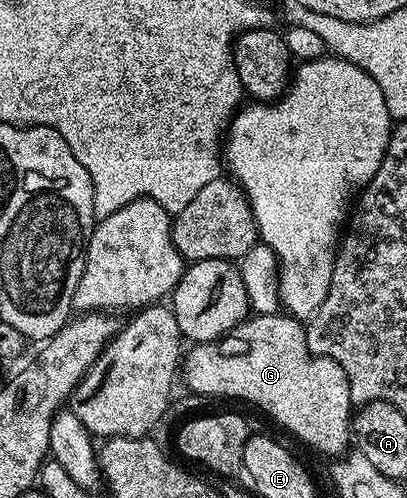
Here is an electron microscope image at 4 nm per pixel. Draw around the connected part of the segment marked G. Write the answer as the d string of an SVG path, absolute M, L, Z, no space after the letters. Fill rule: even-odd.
M289 314L273 316L251 315L226 333L221 340L194 344L180 364L180 380L198 396L231 396L247 400L262 412L267 412L282 428L287 428L298 440L303 440L318 452L338 458L352 444L352 401L348 378L340 362L327 356L314 356L306 345L305 327Z

